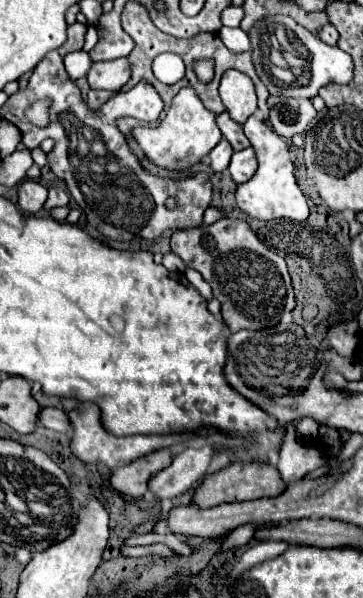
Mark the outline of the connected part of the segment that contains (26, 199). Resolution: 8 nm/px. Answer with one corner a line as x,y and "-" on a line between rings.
26,179
20,187
18,187
18,205
20,209
28,211
28,213
36,213
42,209
44,201
46,201
46,187
32,181
32,179

